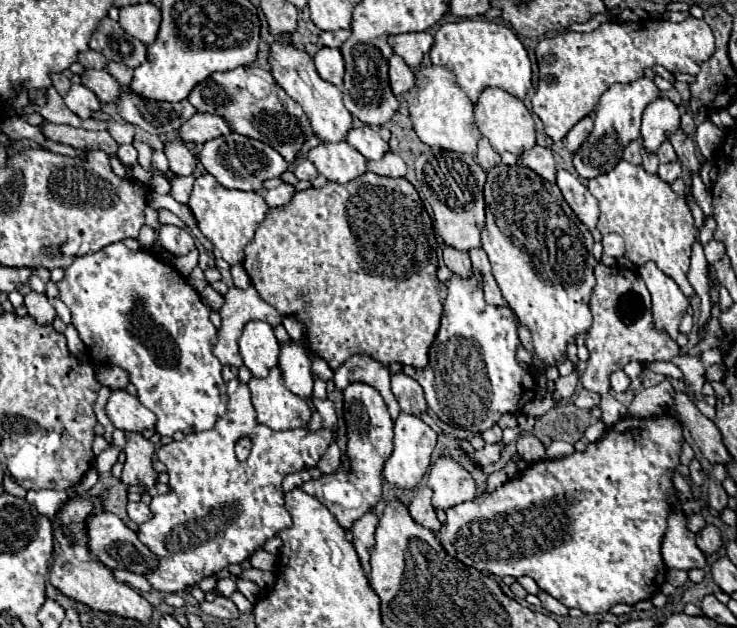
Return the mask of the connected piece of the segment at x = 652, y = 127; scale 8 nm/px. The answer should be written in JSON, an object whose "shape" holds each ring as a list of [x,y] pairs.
{"shape":[[[657,99],[643,111],[641,139],[649,153],[657,153],[659,145],[679,129],[679,107],[669,99]]]}

